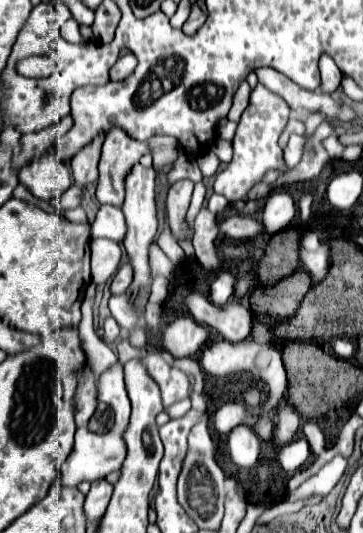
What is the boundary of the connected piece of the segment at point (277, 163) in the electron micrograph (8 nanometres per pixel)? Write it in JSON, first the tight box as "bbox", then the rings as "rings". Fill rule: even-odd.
{"bbox":[214,84,290,202],"rings":[[[258,84],[252,90],[250,104],[242,114],[242,120],[238,124],[236,136],[234,136],[234,158],[230,160],[228,166],[224,166],[214,180],[214,192],[226,196],[228,202],[238,202],[246,200],[248,190],[264,178],[268,170],[284,170],[284,156],[282,148],[278,146],[278,136],[282,134],[286,122],[288,122],[290,108],[288,104],[276,96],[274,92],[268,92],[262,84]]]}

